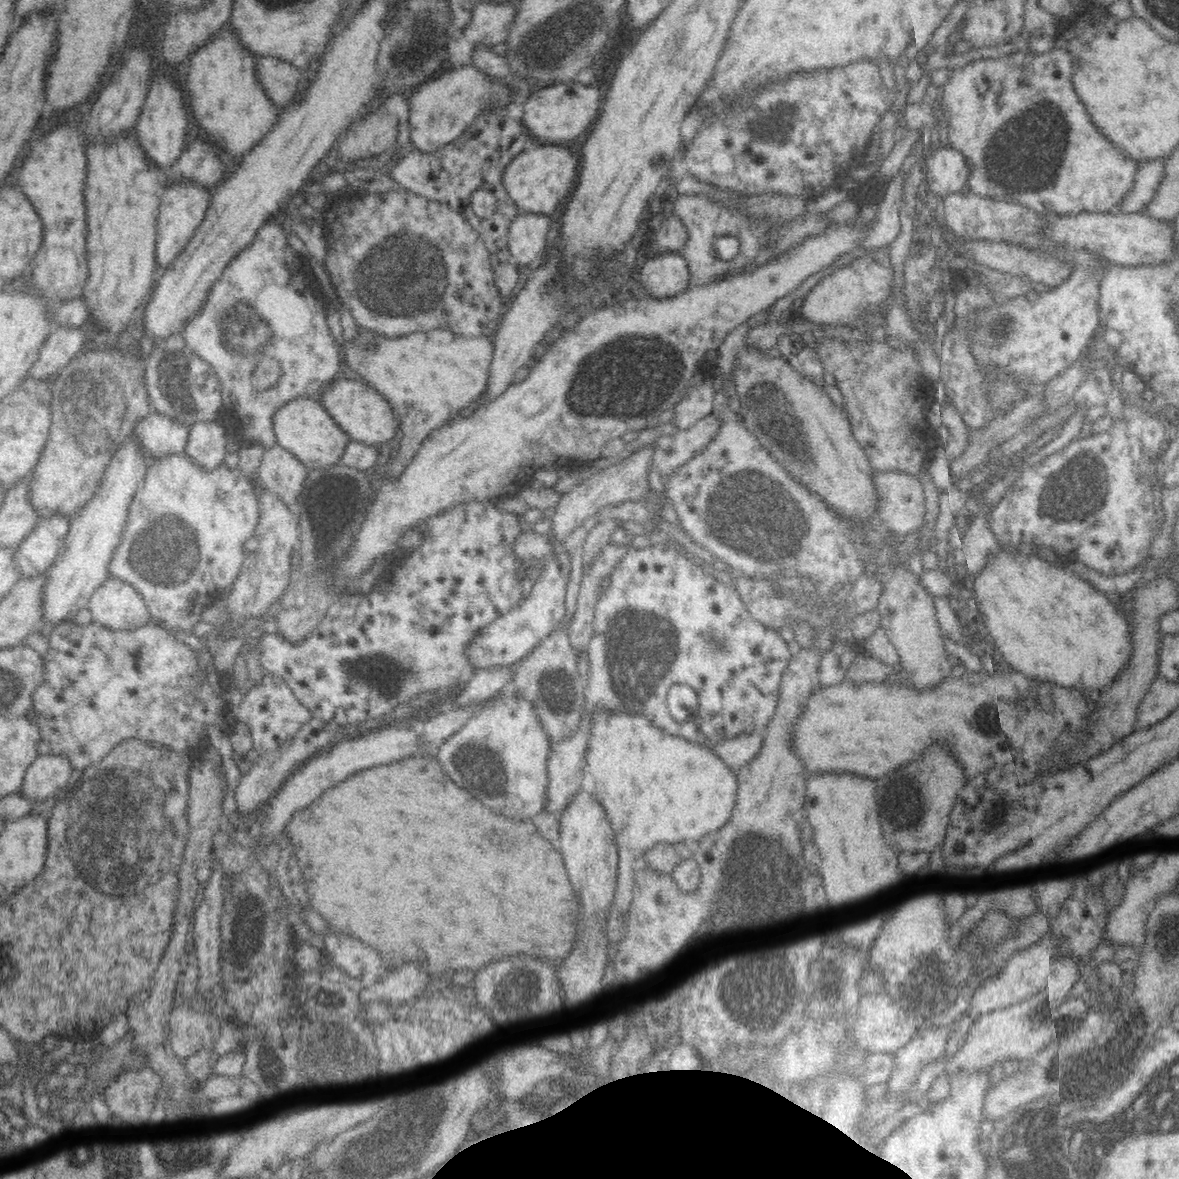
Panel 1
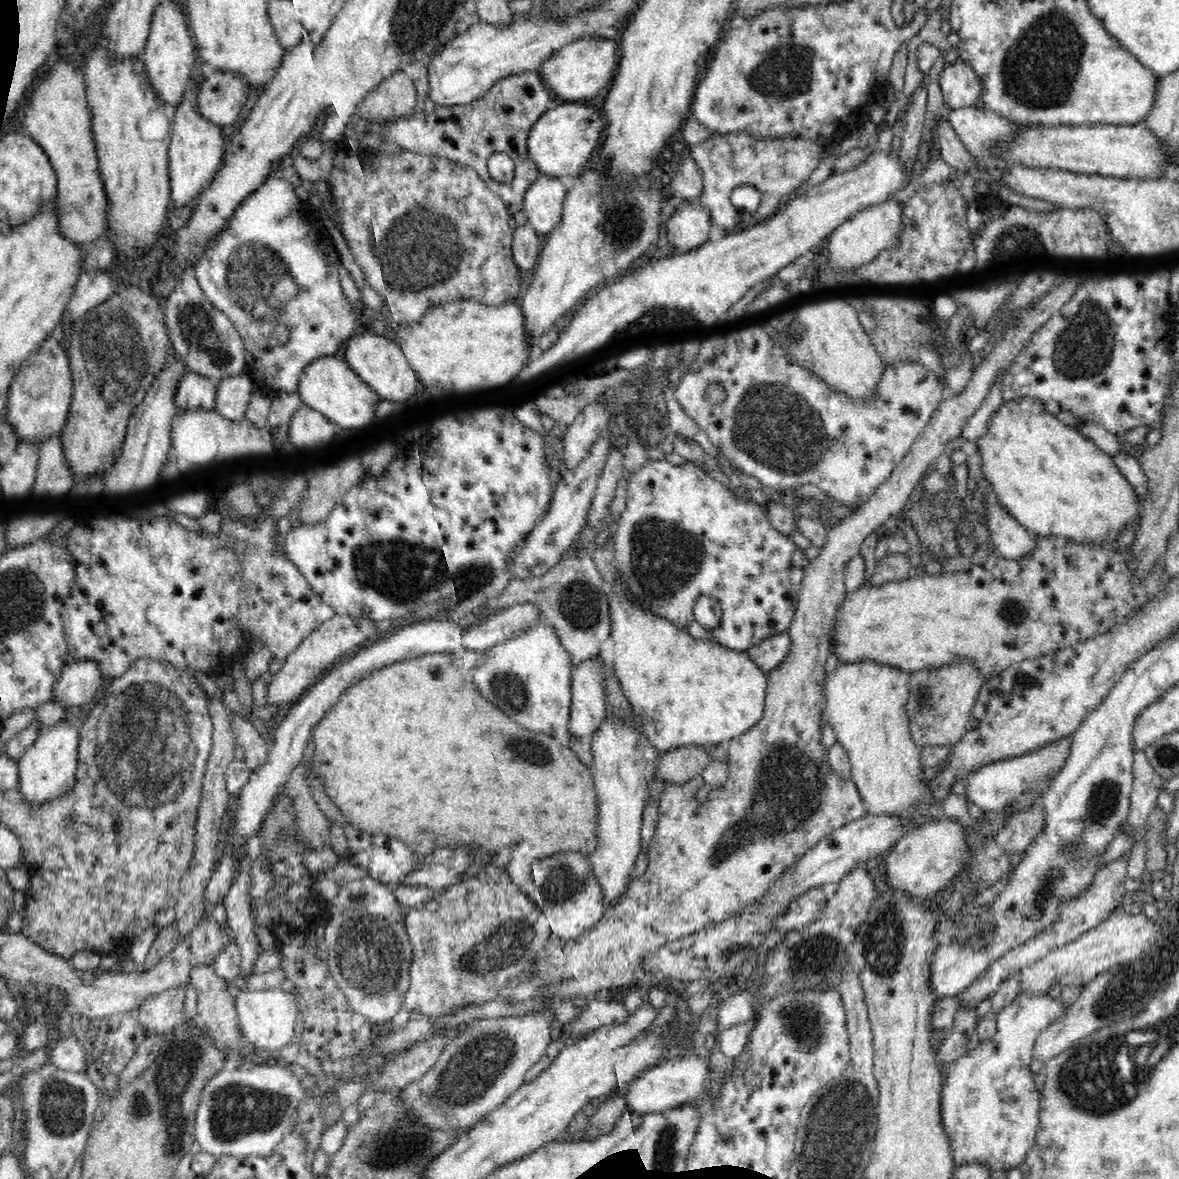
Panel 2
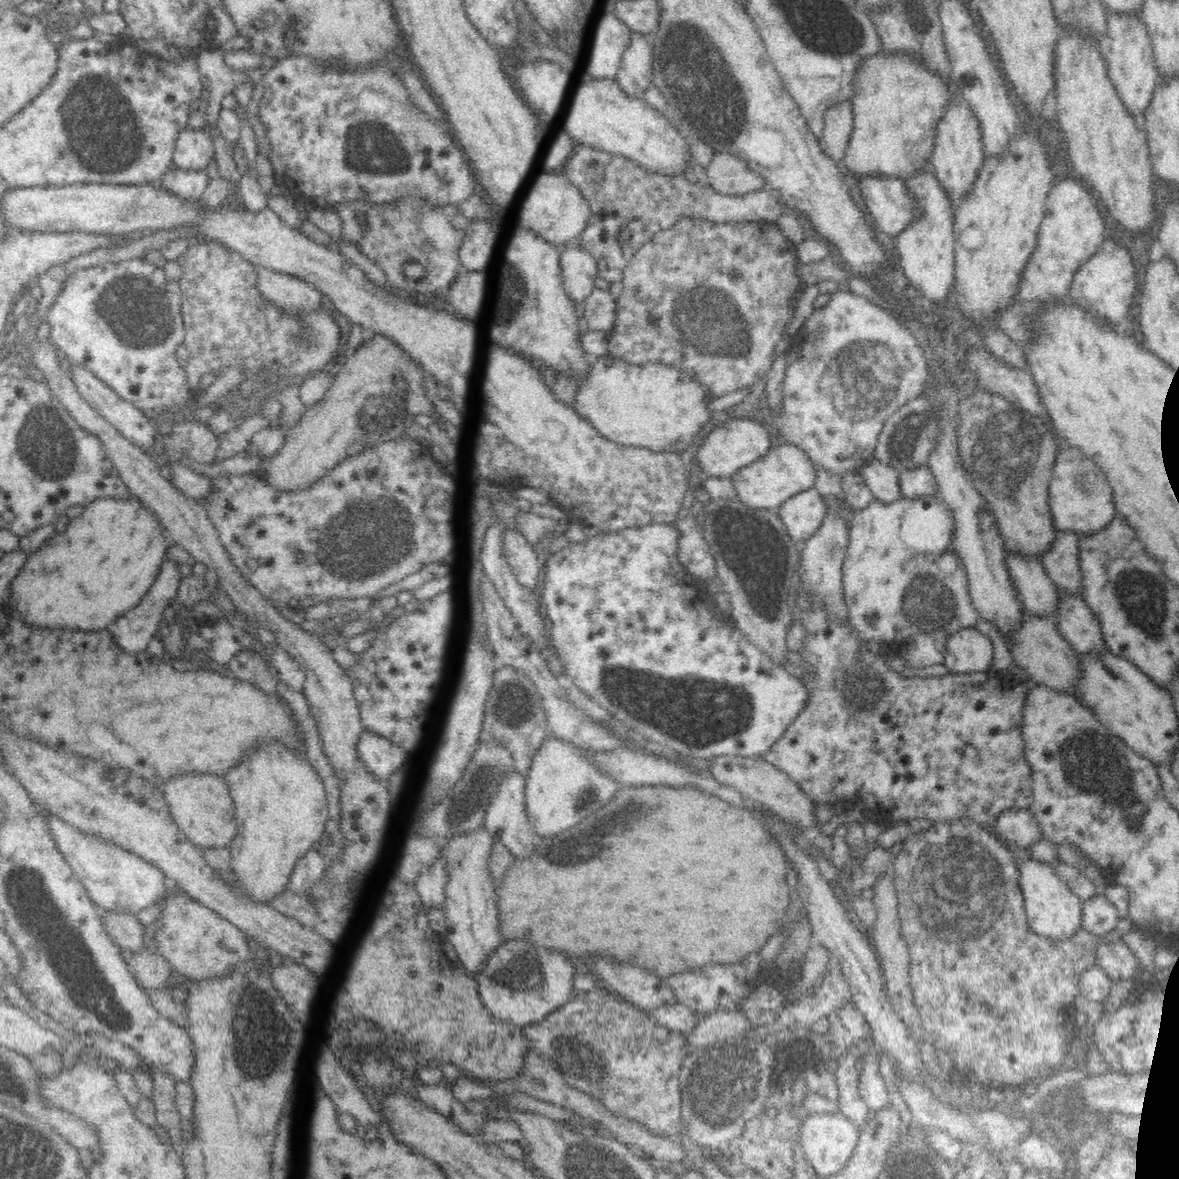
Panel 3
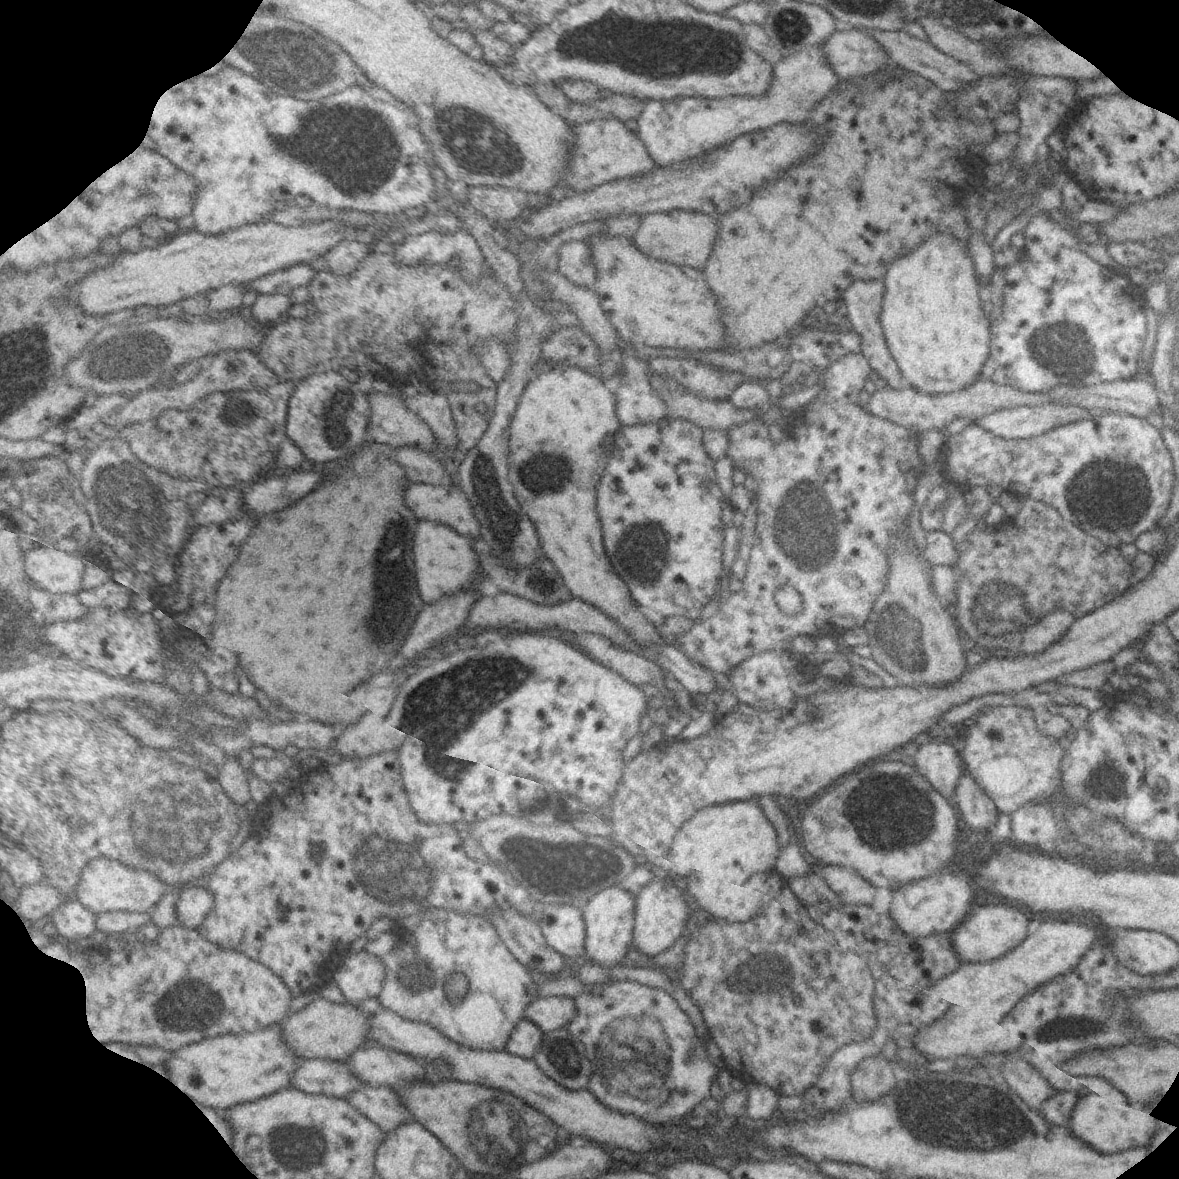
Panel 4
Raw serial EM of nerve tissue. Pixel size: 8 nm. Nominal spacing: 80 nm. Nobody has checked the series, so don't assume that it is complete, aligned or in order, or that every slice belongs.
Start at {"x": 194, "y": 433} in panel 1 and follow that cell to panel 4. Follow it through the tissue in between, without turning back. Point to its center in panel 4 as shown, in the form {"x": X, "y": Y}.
{"x": 548, "y": 1013}

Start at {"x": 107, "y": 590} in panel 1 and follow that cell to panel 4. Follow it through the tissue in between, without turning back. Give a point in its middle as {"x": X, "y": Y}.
{"x": 360, "y": 977}

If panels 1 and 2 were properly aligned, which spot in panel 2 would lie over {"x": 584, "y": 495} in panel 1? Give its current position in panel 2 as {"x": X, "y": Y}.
{"x": 600, "y": 406}

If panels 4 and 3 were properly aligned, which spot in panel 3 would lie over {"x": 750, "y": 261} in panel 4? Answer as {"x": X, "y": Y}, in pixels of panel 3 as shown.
{"x": 176, "y": 743}

